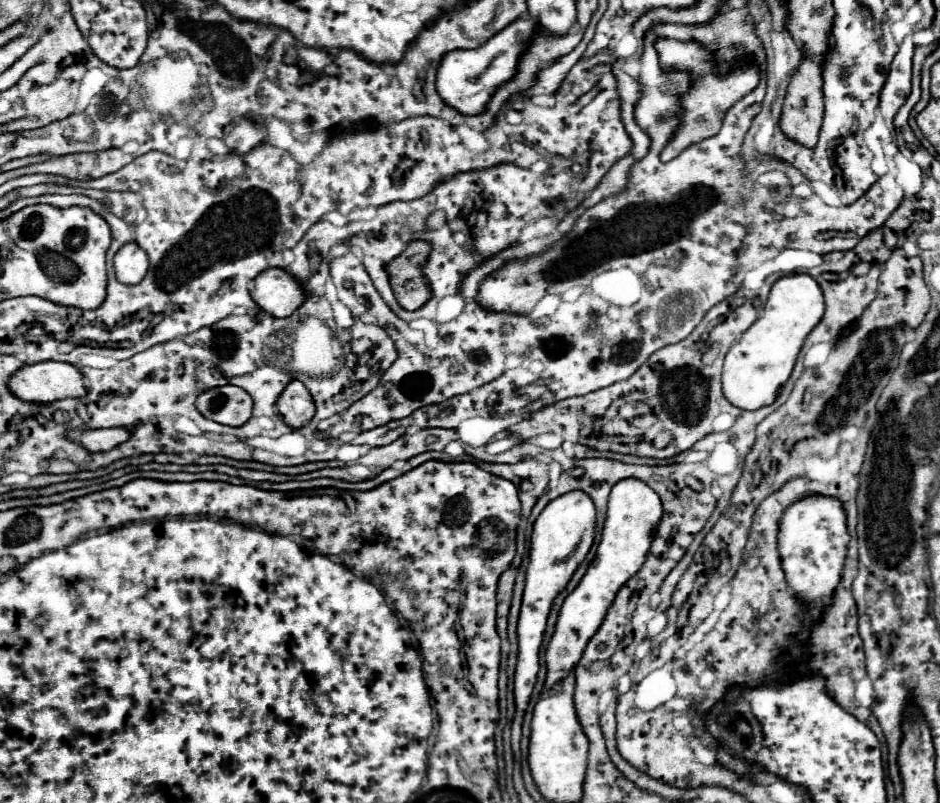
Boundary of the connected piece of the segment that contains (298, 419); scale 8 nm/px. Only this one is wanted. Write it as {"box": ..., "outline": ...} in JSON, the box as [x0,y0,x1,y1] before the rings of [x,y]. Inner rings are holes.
{"box":[277,381,315,429],"outline":[[[291,381],[283,391],[283,395],[277,399],[277,409],[281,419],[291,429],[301,429],[313,419],[315,401],[301,381]]]}

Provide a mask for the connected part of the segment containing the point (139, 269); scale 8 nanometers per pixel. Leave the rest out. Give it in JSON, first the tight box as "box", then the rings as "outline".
{"box":[113,243,149,285],"outline":[[[127,243],[117,251],[113,265],[115,265],[117,281],[125,285],[137,285],[147,275],[149,259],[147,253],[137,243]]]}

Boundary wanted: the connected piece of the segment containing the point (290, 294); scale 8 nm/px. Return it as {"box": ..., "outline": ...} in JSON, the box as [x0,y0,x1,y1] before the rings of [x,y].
{"box":[251,267,305,317],"outline":[[[275,267],[275,269],[267,269],[267,271],[259,273],[259,277],[255,277],[255,289],[251,291],[251,297],[269,315],[273,315],[273,317],[289,317],[293,311],[297,311],[303,305],[305,289],[289,271]]]}

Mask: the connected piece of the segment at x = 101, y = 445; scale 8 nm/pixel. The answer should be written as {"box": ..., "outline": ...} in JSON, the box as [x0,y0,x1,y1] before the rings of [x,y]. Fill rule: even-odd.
{"box":[81,427,131,451],"outline":[[[111,427],[111,429],[95,429],[91,433],[83,433],[81,445],[91,451],[109,451],[121,443],[131,439],[129,427]]]}

